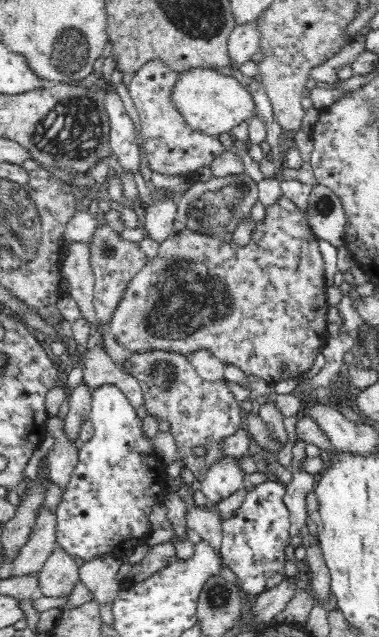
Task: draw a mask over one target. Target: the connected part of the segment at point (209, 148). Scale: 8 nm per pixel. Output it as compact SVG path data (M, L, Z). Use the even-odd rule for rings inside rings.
M149 59L139 70L132 74L131 81L128 84L128 92L141 119L140 135L142 136L151 171L163 176L185 176L194 179L194 173L201 167L210 166L215 158L225 152L225 147L219 143L217 136L211 136L189 127L185 117L183 117L183 113L173 103L171 94L173 94L173 90L177 86L179 78L181 78L181 73L173 69L171 65L167 65L167 62L163 61L163 59Z

